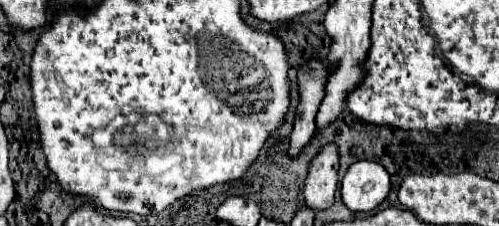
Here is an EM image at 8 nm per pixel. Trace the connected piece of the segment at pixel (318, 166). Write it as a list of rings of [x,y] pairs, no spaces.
[[[329,142],[321,146],[319,154],[309,162],[309,172],[305,180],[305,202],[313,210],[323,210],[333,204],[337,188],[339,170],[339,148]]]

